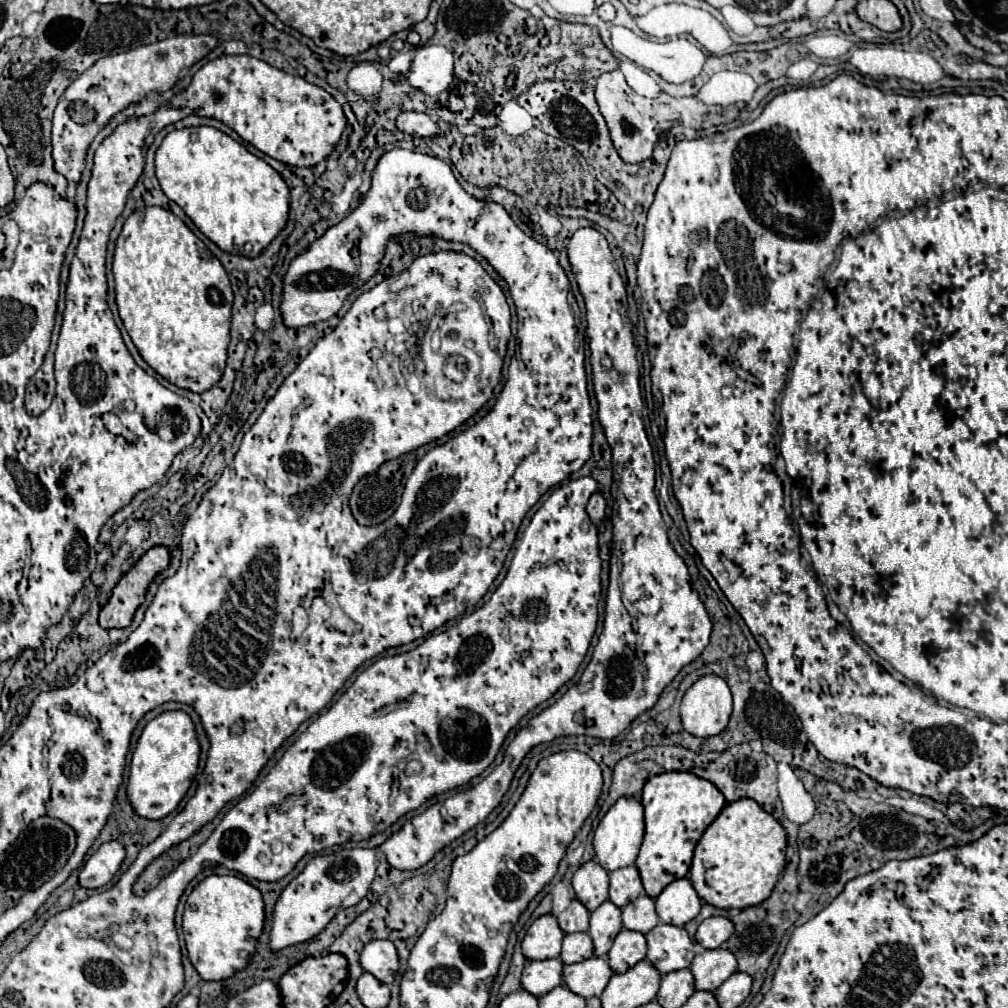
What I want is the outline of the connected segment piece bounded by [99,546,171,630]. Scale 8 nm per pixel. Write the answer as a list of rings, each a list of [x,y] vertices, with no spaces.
[[[153,546],[141,556],[141,560],[119,580],[109,602],[99,614],[99,624],[103,628],[127,628],[133,622],[137,608],[145,600],[145,592],[153,578],[163,572],[171,562],[171,552],[167,546]]]

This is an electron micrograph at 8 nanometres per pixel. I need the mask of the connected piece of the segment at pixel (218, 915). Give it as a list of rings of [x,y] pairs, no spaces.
[[[209,876],[189,894],[183,914],[183,934],[189,960],[203,980],[225,980],[245,968],[263,932],[265,904],[259,888],[239,876]]]

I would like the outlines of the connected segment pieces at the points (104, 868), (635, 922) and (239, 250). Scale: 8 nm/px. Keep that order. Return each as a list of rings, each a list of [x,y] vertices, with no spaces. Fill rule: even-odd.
[[[119,840],[105,842],[81,868],[79,884],[83,888],[101,888],[113,880],[125,860],[125,848]]]
[[[641,894],[637,900],[629,902],[623,908],[623,928],[627,930],[637,930],[647,934],[657,924],[659,924],[659,916],[655,912],[655,900],[647,894]]]
[[[211,126],[169,132],[157,150],[155,168],[165,196],[179,204],[193,224],[223,252],[259,256],[287,226],[289,188],[279,172]]]

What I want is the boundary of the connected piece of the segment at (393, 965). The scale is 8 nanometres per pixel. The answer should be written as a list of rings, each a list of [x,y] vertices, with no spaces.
[[[371,940],[361,952],[361,966],[385,984],[393,984],[399,970],[397,948],[391,940]]]

